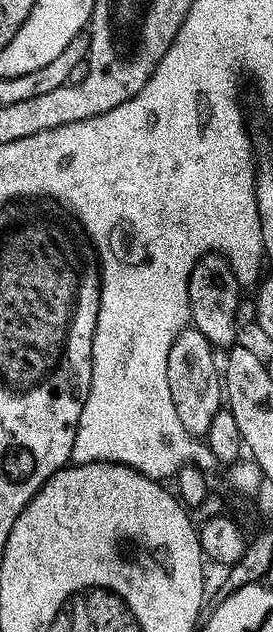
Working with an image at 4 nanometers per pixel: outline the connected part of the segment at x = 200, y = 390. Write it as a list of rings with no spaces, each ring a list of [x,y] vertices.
[[[193,325],[187,326],[186,330],[180,332],[176,337],[176,341],[172,341],[172,349],[168,349],[168,389],[172,389],[172,405],[176,405],[176,417],[180,417],[180,425],[184,425],[184,429],[190,435],[195,437],[205,437],[208,429],[212,425],[212,417],[216,417],[216,413],[223,410],[224,407],[224,390],[223,380],[220,378],[220,363],[217,359],[214,360],[216,355],[215,348],[211,347],[208,337],[204,337],[204,333],[200,333]]]

